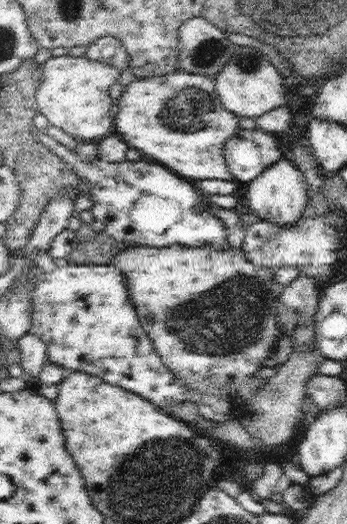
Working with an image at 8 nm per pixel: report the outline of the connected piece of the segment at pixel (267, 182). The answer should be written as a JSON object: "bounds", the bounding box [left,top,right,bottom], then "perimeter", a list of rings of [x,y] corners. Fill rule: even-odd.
{"bounds":[245,155,312,226],"perimeter":[[[289,155],[268,167],[258,179],[251,182],[248,188],[245,196],[249,200],[250,210],[253,210],[263,221],[269,220],[281,226],[297,226],[306,215],[312,212],[309,182]]]}

